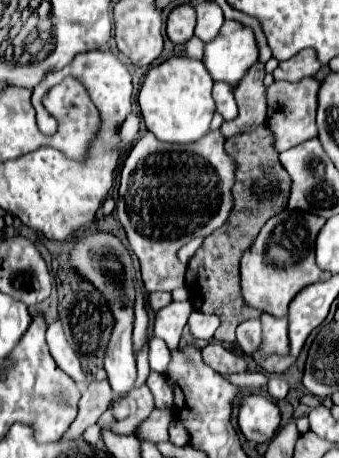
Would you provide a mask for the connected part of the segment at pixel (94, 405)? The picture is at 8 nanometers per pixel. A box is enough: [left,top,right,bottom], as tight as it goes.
[59,380,113,442]

